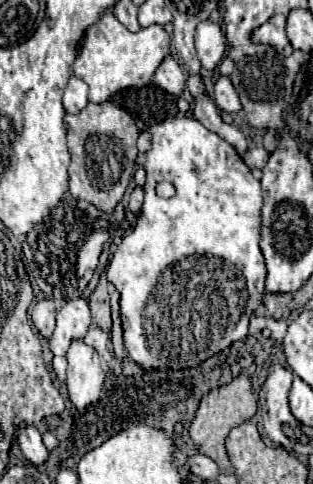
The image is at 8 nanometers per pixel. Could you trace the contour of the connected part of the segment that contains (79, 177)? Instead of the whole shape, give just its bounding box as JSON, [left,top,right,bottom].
[67,102,139,212]

